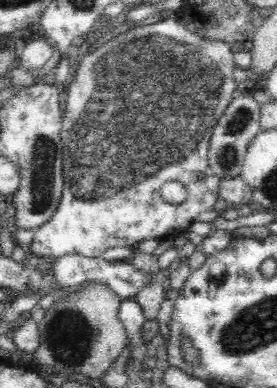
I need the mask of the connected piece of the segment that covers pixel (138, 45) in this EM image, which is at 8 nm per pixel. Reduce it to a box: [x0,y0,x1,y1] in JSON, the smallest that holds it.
[27,18,238,258]

